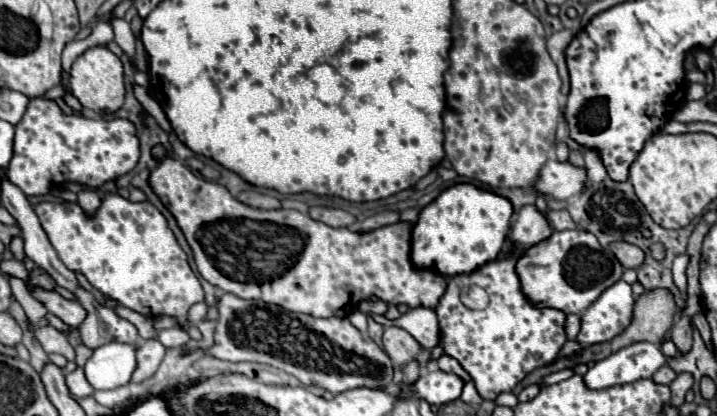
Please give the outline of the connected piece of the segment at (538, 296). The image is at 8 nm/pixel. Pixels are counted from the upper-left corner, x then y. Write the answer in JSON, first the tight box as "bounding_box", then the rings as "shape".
{"bounding_box":[515,230,623,314],"shape":[[[555,230],[549,240],[527,248],[515,264],[521,282],[521,292],[535,308],[555,308],[565,314],[583,314],[609,286],[613,286],[623,266],[619,260],[601,248],[597,238],[587,230]]]}

